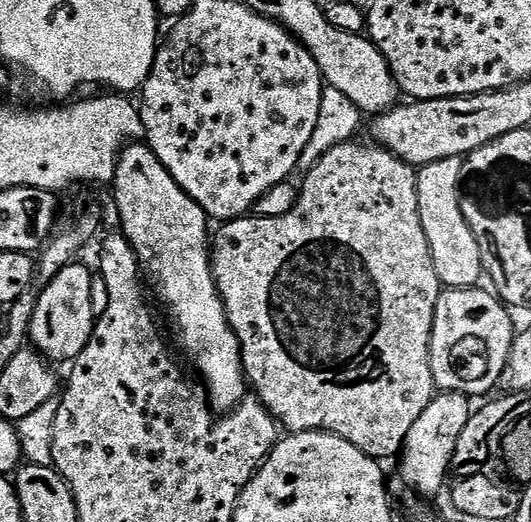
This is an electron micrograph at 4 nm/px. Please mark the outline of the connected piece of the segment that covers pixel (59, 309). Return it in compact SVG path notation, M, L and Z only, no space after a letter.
M73 262L53 275L44 293L39 294L36 301L36 313L32 320L30 340L36 351L49 361L75 361L90 342L98 319L94 310L93 279L93 269L91 272L86 265Z

